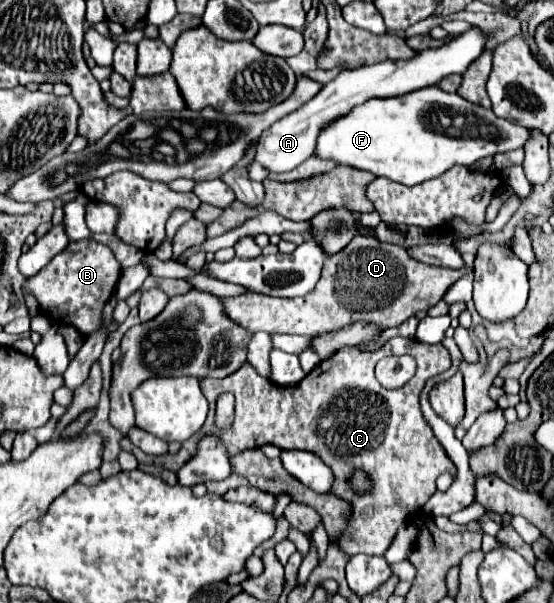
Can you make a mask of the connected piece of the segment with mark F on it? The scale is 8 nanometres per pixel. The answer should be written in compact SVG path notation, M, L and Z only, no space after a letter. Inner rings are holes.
M436 86L436 88L422 88L422 90L410 92L406 96L396 96L396 98L386 98L386 100L376 98L376 100L368 100L368 102L356 106L350 114L346 114L344 118L338 118L336 122L332 122L328 128L324 128L320 132L318 144L316 144L316 154L320 158L332 160L336 164L348 164L348 166L354 166L360 170L368 170L374 176L384 176L392 182L400 182L404 186L414 186L414 184L442 176L446 170L450 170L456 164L472 166L486 156L494 156L498 152L522 148L528 138L530 138L528 128L522 128L518 124L510 124L510 120L502 120L502 118L494 116L492 110L486 110L478 104L472 104L472 102L460 98L458 94L442 92ZM436 106L438 106L438 110L448 112L448 116L464 114L464 134L458 134L458 136L448 134L446 136L446 134L430 130L426 116L432 110L436 110Z

